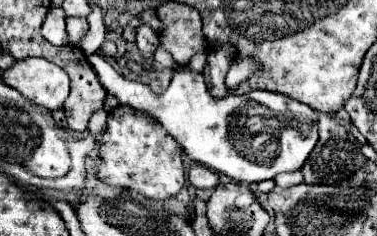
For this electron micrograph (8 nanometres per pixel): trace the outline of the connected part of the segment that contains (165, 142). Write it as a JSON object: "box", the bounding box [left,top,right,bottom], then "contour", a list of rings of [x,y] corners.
{"box":[97,105,185,199],"contour":[[[119,105],[109,113],[107,129],[101,137],[97,175],[113,187],[133,189],[149,199],[169,199],[185,185],[185,169],[181,163],[181,149],[157,121],[149,121],[143,113]]]}

